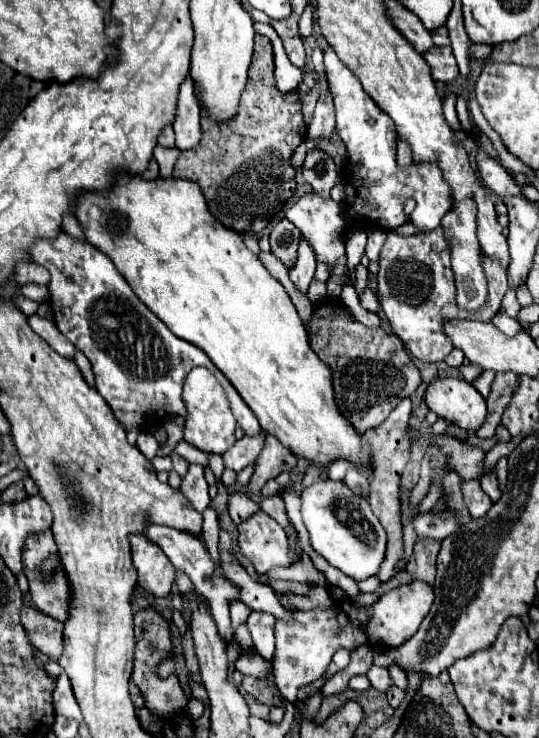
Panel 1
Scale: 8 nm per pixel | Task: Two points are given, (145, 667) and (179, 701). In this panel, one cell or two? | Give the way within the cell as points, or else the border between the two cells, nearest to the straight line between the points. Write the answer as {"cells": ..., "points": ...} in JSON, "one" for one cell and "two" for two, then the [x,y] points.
{"cells":"one","points":[[164,688]]}

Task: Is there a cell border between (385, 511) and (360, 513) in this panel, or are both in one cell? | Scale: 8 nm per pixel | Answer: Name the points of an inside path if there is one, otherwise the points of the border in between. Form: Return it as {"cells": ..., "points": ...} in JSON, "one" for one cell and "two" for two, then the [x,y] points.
{"cells":"two","points":[[368,500],[373,514],[377,516],[387,535],[386,556],[377,575]]}

